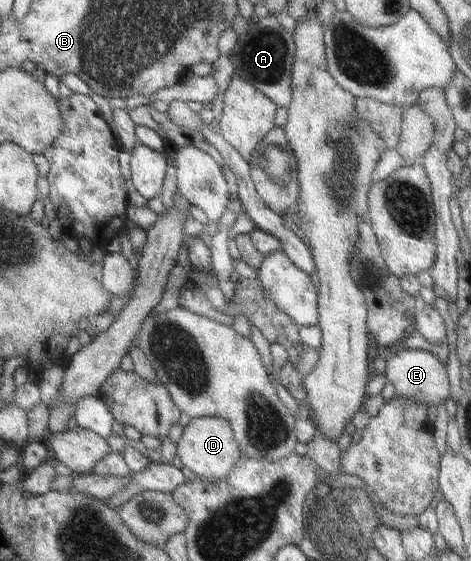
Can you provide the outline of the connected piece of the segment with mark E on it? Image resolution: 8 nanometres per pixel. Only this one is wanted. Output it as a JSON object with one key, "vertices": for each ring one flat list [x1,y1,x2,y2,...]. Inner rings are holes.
{"vertices":[[407,349,385,358,383,377,393,387,395,398,414,399,423,406,436,406,448,397,448,377,443,362,431,352]]}

